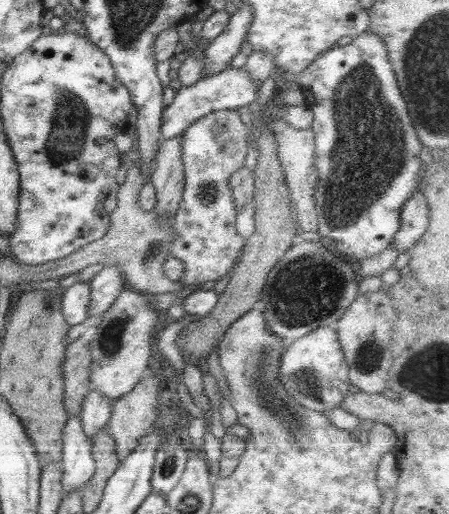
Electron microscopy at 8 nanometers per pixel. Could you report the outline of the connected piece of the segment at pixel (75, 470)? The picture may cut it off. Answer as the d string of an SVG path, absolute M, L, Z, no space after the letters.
M69 417L63 434L62 478L63 493L82 488L94 476L92 441L82 427L81 417Z

